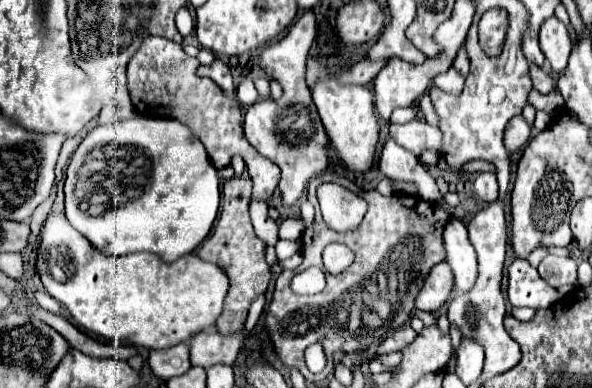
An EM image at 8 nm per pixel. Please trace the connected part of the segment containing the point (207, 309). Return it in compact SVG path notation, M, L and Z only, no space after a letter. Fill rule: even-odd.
M50 212L42 226L36 270L48 294L62 302L82 328L104 338L130 340L130 344L144 348L170 348L190 340L192 334L200 330L210 330L222 314L222 304L228 292L226 274L216 264L204 262L196 254L186 254L172 264L162 262L150 252L132 252L118 258L106 256L96 250L88 238L78 234L62 212Z

